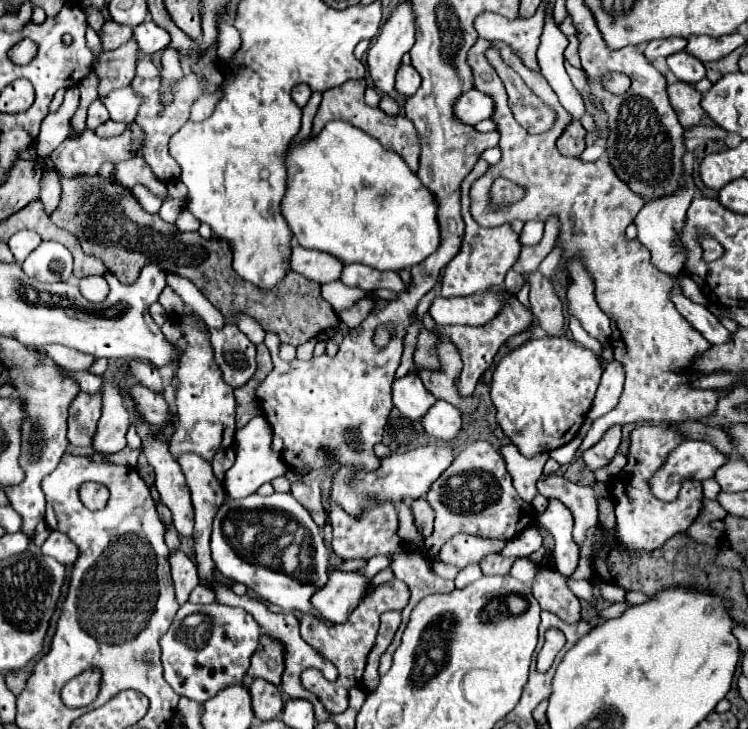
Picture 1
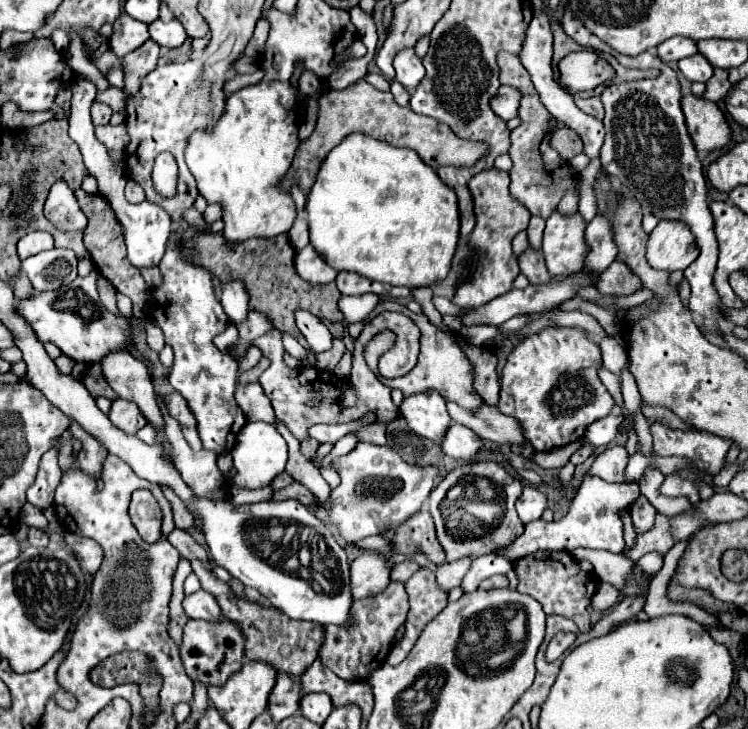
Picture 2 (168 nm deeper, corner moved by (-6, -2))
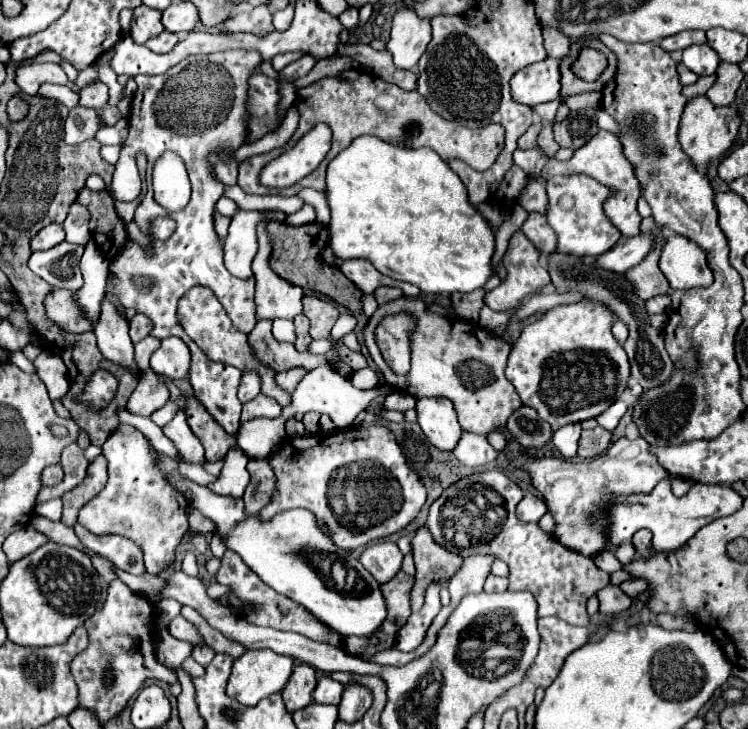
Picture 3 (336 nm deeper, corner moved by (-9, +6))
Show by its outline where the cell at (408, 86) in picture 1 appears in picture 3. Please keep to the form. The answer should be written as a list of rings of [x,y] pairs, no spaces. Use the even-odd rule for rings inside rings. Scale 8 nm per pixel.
[[[400,8],[392,16],[392,34],[386,50],[394,56],[398,68],[414,68],[432,40],[430,18],[420,18],[414,8]]]

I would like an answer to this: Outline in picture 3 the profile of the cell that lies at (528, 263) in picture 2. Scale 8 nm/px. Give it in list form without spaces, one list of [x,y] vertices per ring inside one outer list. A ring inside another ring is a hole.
[[[530,212],[526,222],[522,224],[522,232],[528,236],[528,240],[544,254],[548,256],[550,252],[556,250],[556,234],[552,232],[552,228],[546,222],[544,214],[538,212]]]

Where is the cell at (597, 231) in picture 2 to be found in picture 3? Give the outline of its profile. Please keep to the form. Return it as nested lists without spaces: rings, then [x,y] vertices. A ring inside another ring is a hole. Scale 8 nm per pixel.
[[[600,130],[598,136],[594,136],[586,146],[578,148],[570,160],[566,160],[566,162],[550,160],[546,164],[542,176],[546,180],[550,180],[556,174],[572,174],[572,172],[574,174],[576,172],[584,172],[584,174],[596,178],[598,182],[606,184],[614,192],[606,200],[606,204],[604,204],[604,212],[608,214],[608,218],[612,220],[612,224],[616,228],[620,228],[620,232],[624,236],[636,236],[636,234],[640,234],[640,220],[642,218],[640,218],[640,214],[636,210],[636,200],[638,200],[638,194],[640,194],[640,188],[638,186],[640,184],[638,184],[638,180],[636,180],[636,176],[632,172],[632,164],[628,164],[628,158],[624,156],[624,152],[620,148],[620,140],[614,134],[610,134],[606,130]]]

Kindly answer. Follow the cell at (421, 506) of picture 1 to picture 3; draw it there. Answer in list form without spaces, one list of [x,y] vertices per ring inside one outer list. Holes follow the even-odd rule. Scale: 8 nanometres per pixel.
[[[420,528],[412,540],[412,554],[416,562],[416,584],[412,590],[412,610],[424,604],[424,592],[430,584],[448,584],[460,570],[462,558],[440,548],[426,528]]]

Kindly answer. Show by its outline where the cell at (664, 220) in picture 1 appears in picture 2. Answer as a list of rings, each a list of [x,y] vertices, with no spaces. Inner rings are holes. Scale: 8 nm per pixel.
[[[659,220],[647,240],[647,262],[655,270],[685,270],[699,256],[695,236],[679,220]]]

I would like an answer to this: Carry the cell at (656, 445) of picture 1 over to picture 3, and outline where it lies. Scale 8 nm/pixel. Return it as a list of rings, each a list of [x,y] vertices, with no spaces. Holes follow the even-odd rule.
[[[671,477],[671,490],[674,495],[681,497],[690,490],[690,486],[694,484],[694,482],[690,482],[690,480],[684,480],[684,478],[680,477]]]

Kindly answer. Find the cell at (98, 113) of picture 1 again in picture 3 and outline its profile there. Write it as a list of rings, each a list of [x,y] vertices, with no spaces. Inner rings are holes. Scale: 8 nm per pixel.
[[[94,80],[92,84],[80,88],[80,106],[102,110],[106,102],[108,102],[108,88],[100,80]]]

